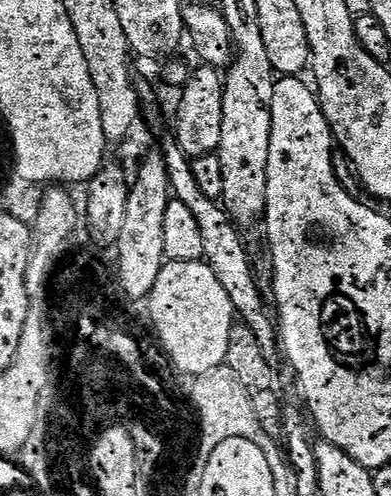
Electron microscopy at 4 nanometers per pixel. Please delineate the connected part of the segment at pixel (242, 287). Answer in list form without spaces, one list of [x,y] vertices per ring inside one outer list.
[[[168,134],[162,147],[160,147],[160,152],[165,160],[173,197],[184,204],[198,222],[203,238],[203,259],[216,272],[220,286],[228,292],[228,298],[243,325],[255,333],[256,340],[259,341],[260,352],[264,352],[267,356],[274,356],[274,353],[277,355],[281,351],[277,325],[271,315],[269,318],[264,306],[264,300],[252,274],[250,260],[240,238],[242,236],[239,229],[226,210],[215,199],[208,198],[201,192],[200,186],[196,183],[193,165],[180,149],[178,141],[173,135]]]

